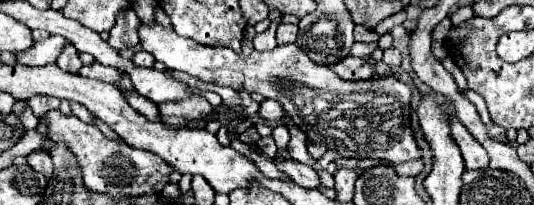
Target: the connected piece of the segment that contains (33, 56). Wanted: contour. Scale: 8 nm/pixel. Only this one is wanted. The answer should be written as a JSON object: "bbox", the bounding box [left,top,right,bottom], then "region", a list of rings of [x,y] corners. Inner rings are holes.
{"bbox":[16,36,68,66],"region":[[[50,36],[48,40],[36,42],[32,48],[24,52],[16,52],[16,60],[24,66],[46,66],[56,62],[58,54],[68,42],[62,36]]]}

